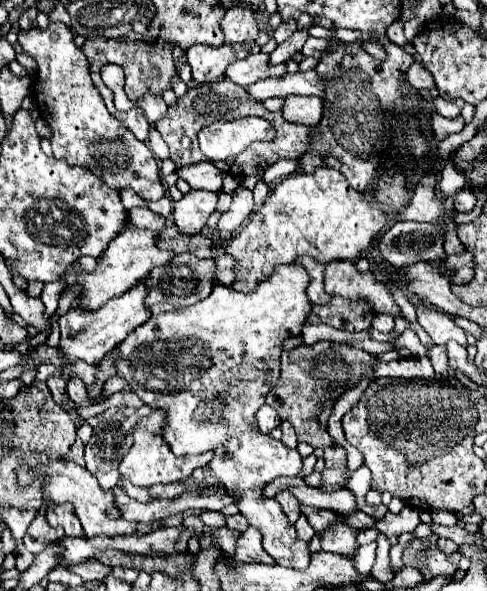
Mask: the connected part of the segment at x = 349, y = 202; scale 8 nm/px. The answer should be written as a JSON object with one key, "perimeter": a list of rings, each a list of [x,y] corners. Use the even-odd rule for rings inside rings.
{"perimeter":[[[319,167],[315,169],[315,173],[309,173],[309,175],[293,173],[273,187],[263,207],[251,215],[249,223],[245,223],[245,227],[227,245],[223,245],[223,251],[235,259],[235,281],[231,283],[231,287],[235,291],[251,293],[251,289],[255,289],[259,281],[265,281],[267,277],[271,277],[271,271],[277,265],[295,263],[303,255],[309,255],[323,265],[331,261],[353,261],[361,257],[361,253],[369,247],[369,243],[377,237],[377,233],[387,225],[387,221],[389,221],[389,215],[383,213],[375,203],[365,201],[363,193],[351,189],[351,185],[347,185],[347,179],[339,171],[329,167],[323,167],[323,169]]]}

